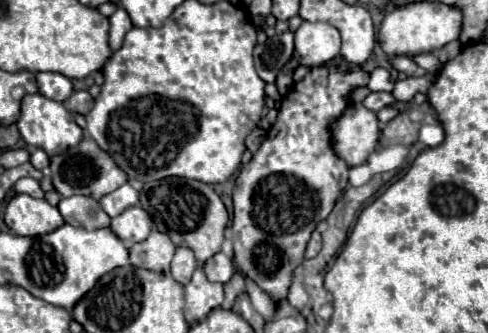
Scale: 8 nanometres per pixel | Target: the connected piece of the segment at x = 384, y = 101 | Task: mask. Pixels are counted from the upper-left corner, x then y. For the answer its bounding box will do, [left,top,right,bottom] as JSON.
[363,93,395,111]

